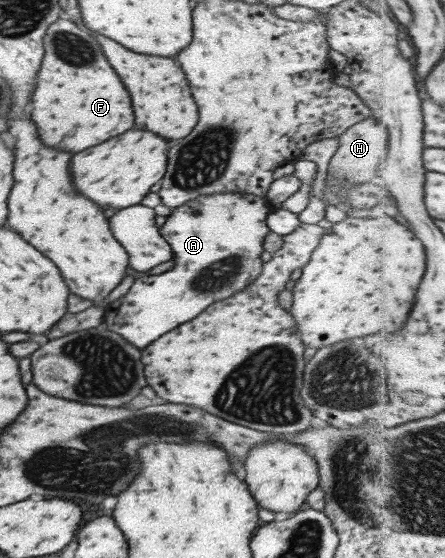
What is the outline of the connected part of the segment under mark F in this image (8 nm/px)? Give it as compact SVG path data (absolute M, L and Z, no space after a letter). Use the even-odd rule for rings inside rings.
M59 18L46 28L42 38L44 58L30 98L30 118L36 122L42 144L80 152L132 128L134 116L128 92L108 66L98 42L72 21Z

